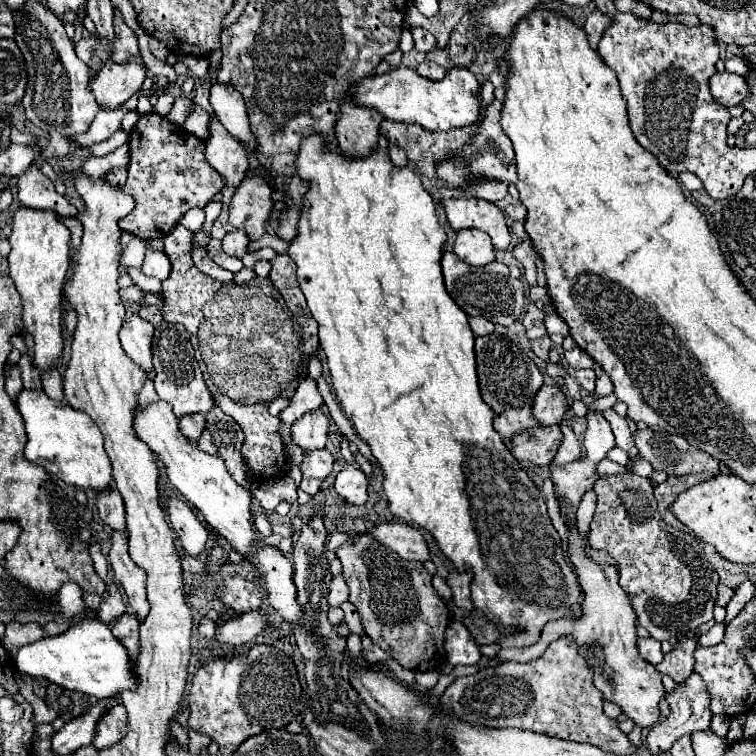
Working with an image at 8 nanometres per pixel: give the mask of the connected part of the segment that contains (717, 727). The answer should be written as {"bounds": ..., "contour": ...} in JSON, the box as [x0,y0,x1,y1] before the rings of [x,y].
{"bounds":[711,715,729,739],"contour":[[[713,715],[713,719],[711,719],[711,731],[713,731],[717,737],[725,739],[725,735],[727,735],[727,731],[729,731],[729,717]]]}

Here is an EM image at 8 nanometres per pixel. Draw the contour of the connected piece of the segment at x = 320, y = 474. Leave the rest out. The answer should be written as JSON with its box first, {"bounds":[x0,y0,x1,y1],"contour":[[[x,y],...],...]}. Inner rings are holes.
{"bounds":[301,449,335,479],"contour":[[[317,449],[305,453],[305,459],[301,463],[303,477],[315,477],[315,479],[325,479],[331,469],[333,469],[335,457],[327,449]]]}

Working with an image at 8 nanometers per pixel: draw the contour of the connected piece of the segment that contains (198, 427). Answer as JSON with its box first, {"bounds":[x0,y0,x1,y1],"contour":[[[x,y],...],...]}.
{"bounds":[179,413,205,441],"contour":[[[193,413],[193,415],[185,415],[179,419],[179,429],[183,431],[185,437],[189,437],[191,441],[197,441],[203,433],[205,427],[205,417],[201,413]]]}

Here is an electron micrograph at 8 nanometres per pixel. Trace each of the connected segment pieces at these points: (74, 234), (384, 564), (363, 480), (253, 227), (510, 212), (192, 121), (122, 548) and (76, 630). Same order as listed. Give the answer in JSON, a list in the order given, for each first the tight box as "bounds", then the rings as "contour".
[{"bounds":[61,217,81,251],"contour":[[[61,217],[61,221],[65,223],[65,227],[71,231],[71,249],[77,251],[79,243],[81,243],[81,223],[75,217]]]},{"bounds":[335,529,449,671],"contour":[[[345,529],[351,543],[343,543],[335,553],[343,565],[343,579],[349,585],[349,601],[361,615],[367,637],[389,653],[401,667],[415,671],[435,671],[445,665],[445,629],[449,611],[431,585],[431,575],[423,563],[401,559],[383,547],[371,533]]]},{"bounds":[335,467,367,505],"contour":[[[345,467],[339,471],[335,479],[335,491],[339,497],[343,497],[349,505],[363,505],[367,501],[367,477],[357,467]]]},{"bounds":[229,173,271,241],"contour":[[[245,173],[245,179],[231,199],[229,223],[247,231],[251,241],[257,241],[265,233],[265,221],[271,217],[271,207],[271,189],[267,187],[265,179]]]},{"bounds":[505,201,525,221],"contour":[[[511,201],[507,207],[505,207],[505,215],[513,221],[523,221],[525,219],[525,207],[521,201]]]},{"bounds":[183,103,209,141],"contour":[[[193,103],[189,115],[187,115],[185,123],[183,123],[183,129],[189,131],[189,133],[193,133],[195,137],[199,137],[203,141],[203,133],[209,133],[207,125],[209,125],[209,113],[205,109],[201,109],[199,105]]]},{"bounds":[109,531,149,621],"contour":[[[113,531],[111,537],[111,551],[109,551],[109,561],[115,571],[115,577],[125,589],[127,603],[133,607],[135,617],[141,621],[149,613],[149,603],[145,599],[145,571],[137,567],[127,551],[127,539],[125,533]]]},{"bounds":[17,619,137,699],"contour":[[[83,619],[61,635],[45,637],[23,645],[17,653],[17,667],[19,671],[35,679],[43,677],[65,691],[87,693],[97,699],[117,695],[137,685],[135,675],[131,673],[131,661],[125,647],[111,635],[111,629],[99,619]]]}]

